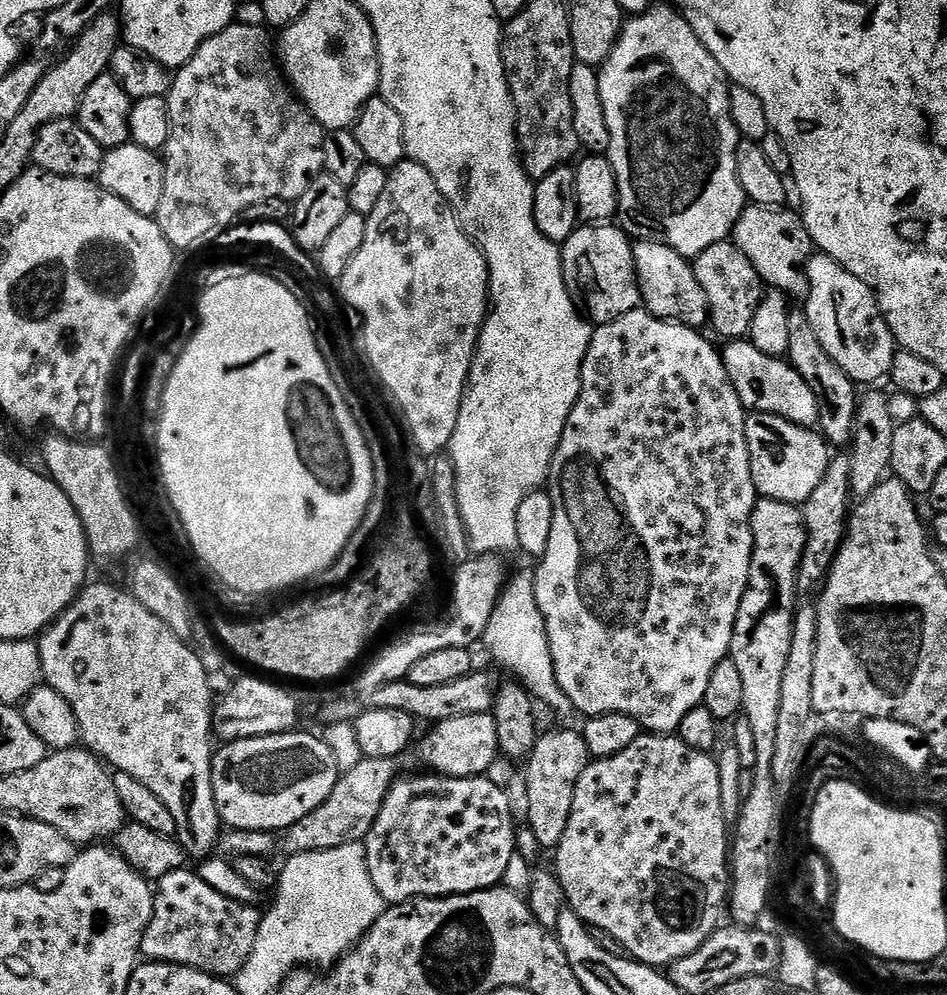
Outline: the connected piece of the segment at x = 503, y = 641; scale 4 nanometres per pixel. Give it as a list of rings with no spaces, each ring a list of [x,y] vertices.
[[[535,571],[520,572],[509,579],[500,600],[494,606],[494,614],[490,614],[490,622],[486,622],[486,630],[482,637],[482,645],[504,668],[513,672],[515,679],[528,690],[539,703],[553,708],[556,712],[573,711],[572,703],[566,698],[562,686],[558,686],[558,678],[554,670],[554,658],[548,641],[548,631],[542,618],[542,610],[536,601]]]

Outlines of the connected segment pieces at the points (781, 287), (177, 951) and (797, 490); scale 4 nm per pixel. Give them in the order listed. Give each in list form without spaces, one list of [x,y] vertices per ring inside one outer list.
[[[776,206],[745,207],[734,229],[734,242],[740,247],[742,254],[746,254],[746,258],[750,258],[754,270],[758,270],[760,279],[764,281],[765,285],[771,286],[773,289],[785,294],[793,294],[792,292],[804,294],[808,290],[806,265],[809,256],[813,255],[814,252],[812,236],[808,232],[808,227],[804,225],[803,219],[797,213],[795,216],[792,212],[780,211],[784,210]]]
[[[182,867],[155,885],[152,921],[140,947],[143,959],[161,964],[181,964],[221,978],[235,977],[247,963],[260,930],[259,907],[224,897],[195,872]]]
[[[757,412],[745,419],[744,433],[752,477],[761,497],[800,506],[811,501],[821,491],[820,483],[828,472],[830,448],[819,431],[792,424],[781,416],[772,416],[768,412]]]

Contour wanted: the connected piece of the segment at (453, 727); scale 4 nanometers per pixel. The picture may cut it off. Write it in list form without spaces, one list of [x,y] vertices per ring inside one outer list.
[[[491,712],[482,714],[464,714],[462,718],[446,718],[437,720],[432,728],[424,736],[420,744],[420,760],[425,764],[429,773],[438,776],[453,776],[455,780],[470,780],[473,776],[483,776],[489,770],[488,767],[495,762],[496,756],[501,755],[498,742],[498,728],[495,726],[495,718]]]

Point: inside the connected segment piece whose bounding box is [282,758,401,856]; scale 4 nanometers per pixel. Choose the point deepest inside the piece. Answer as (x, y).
(346, 817)

